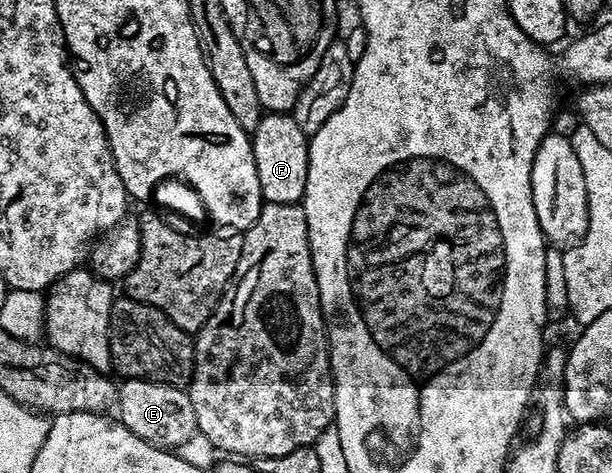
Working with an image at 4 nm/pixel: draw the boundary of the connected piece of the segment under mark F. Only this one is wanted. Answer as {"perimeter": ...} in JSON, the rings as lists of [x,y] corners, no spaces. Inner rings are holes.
{"perimeter":[[[289,113],[262,114],[259,125],[251,132],[255,169],[259,173],[259,189],[265,203],[301,203],[307,189],[310,136],[299,129]]]}

